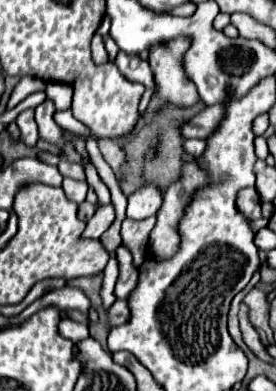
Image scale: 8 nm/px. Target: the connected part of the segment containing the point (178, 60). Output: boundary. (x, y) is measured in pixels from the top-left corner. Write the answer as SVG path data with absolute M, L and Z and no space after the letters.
M176 37L172 41L164 41L164 45L154 45L148 51L148 61L156 79L156 93L148 107L150 111L156 109L162 101L192 107L200 99L196 85L188 79L182 65L190 41L190 37Z

